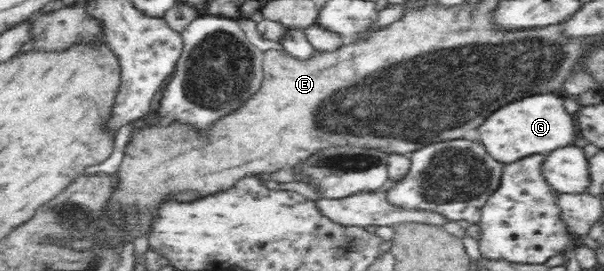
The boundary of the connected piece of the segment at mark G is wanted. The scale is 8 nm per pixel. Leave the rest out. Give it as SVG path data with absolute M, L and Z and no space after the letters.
M534 95L522 99L522 103L510 103L510 107L502 107L502 111L492 115L486 121L486 127L480 127L480 141L484 142L490 156L504 165L532 155L547 157L556 149L574 145L578 139L574 119L564 107L564 96Z

